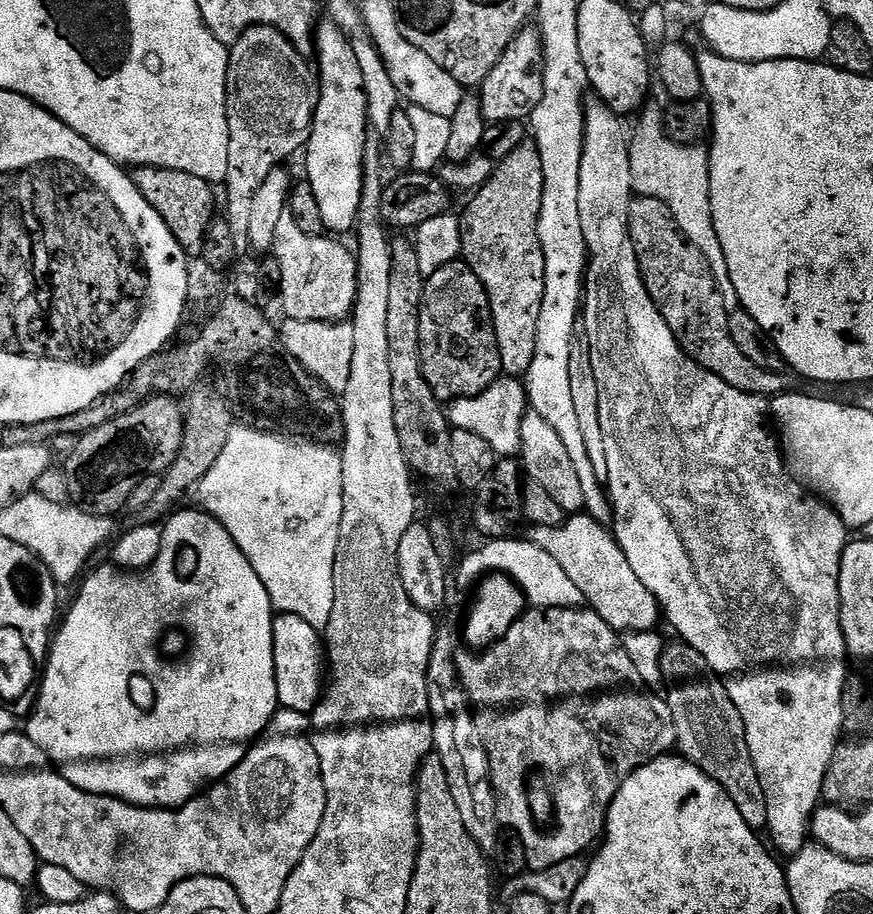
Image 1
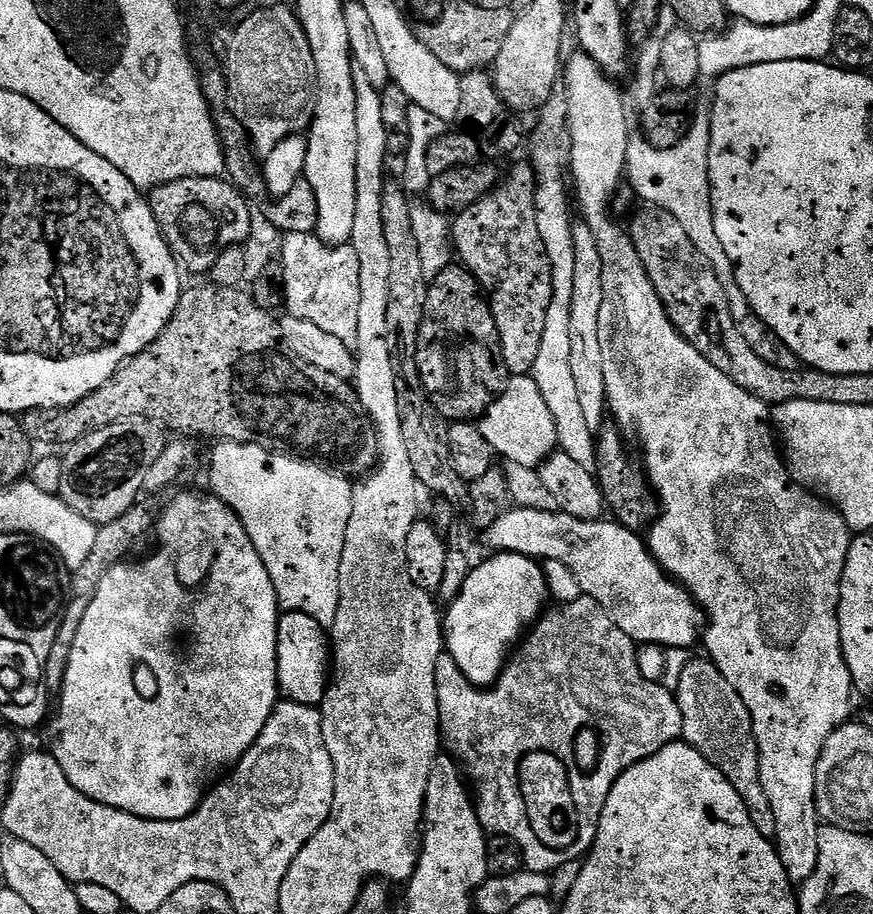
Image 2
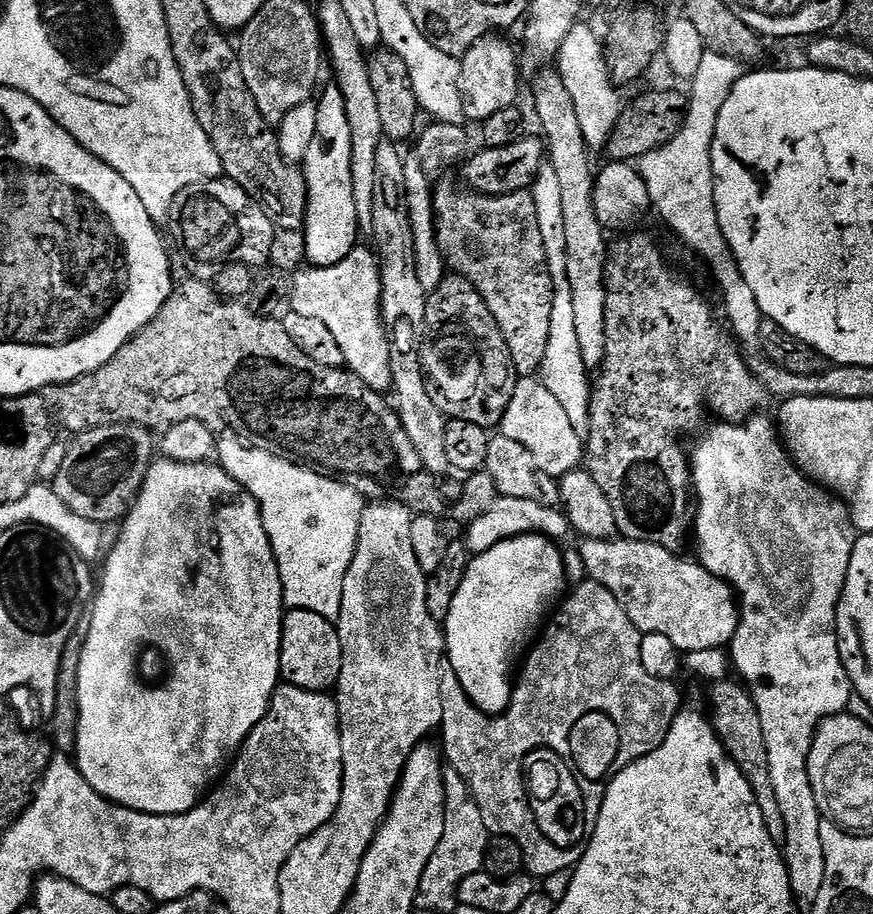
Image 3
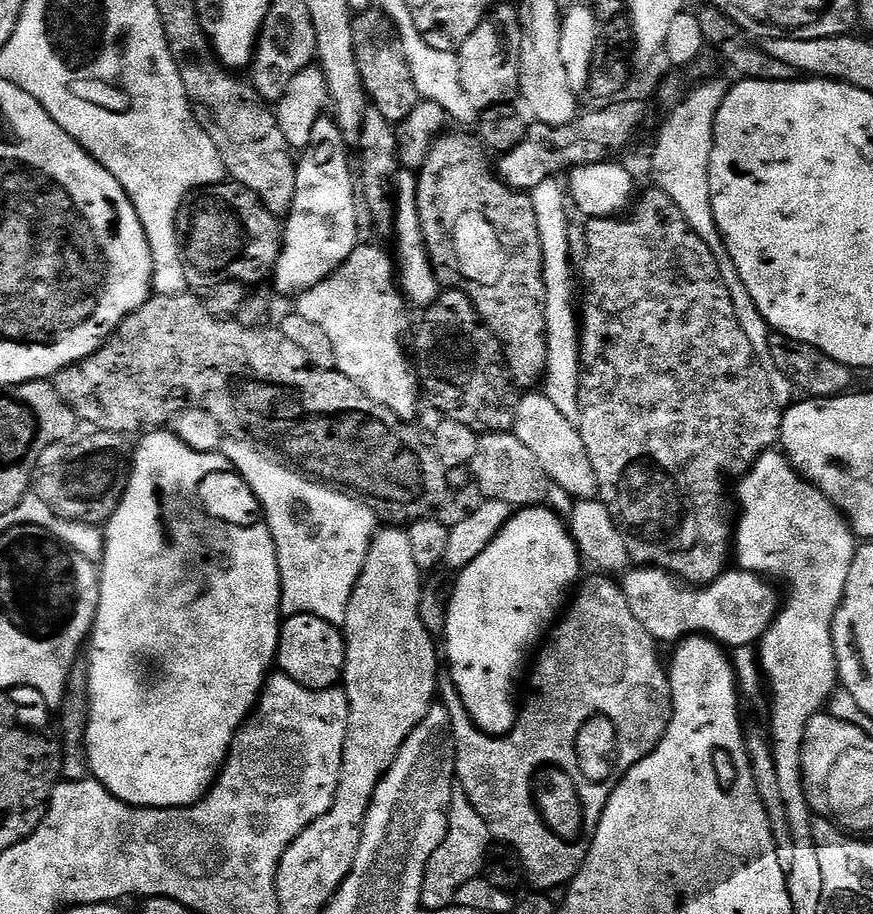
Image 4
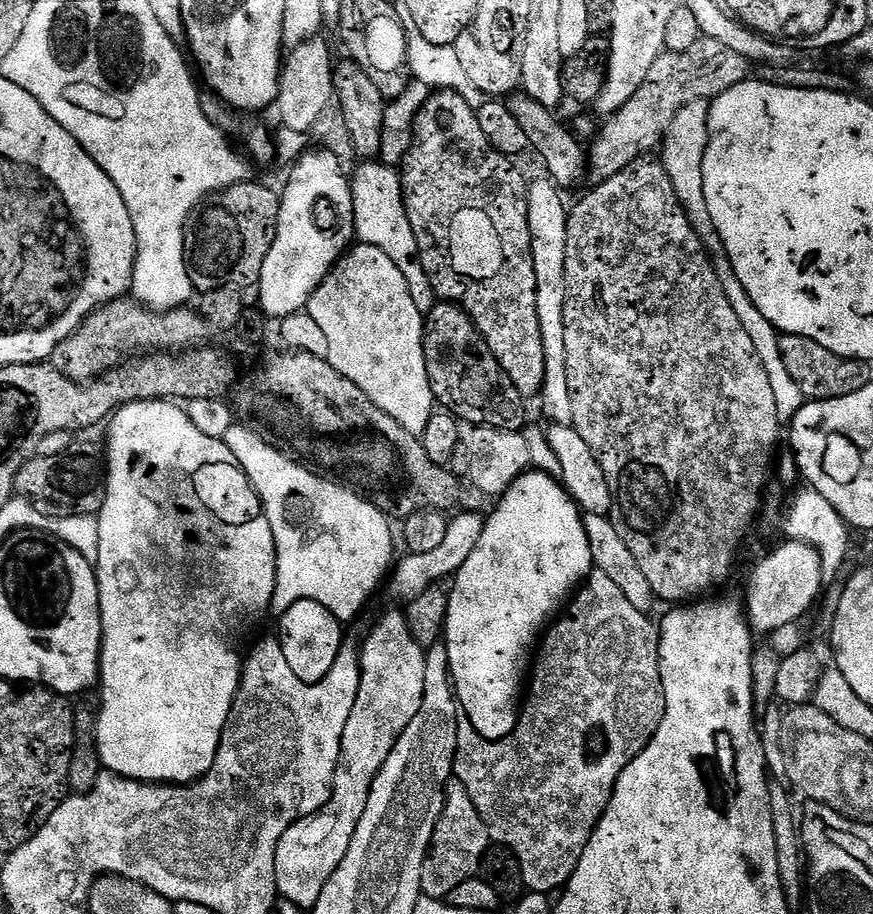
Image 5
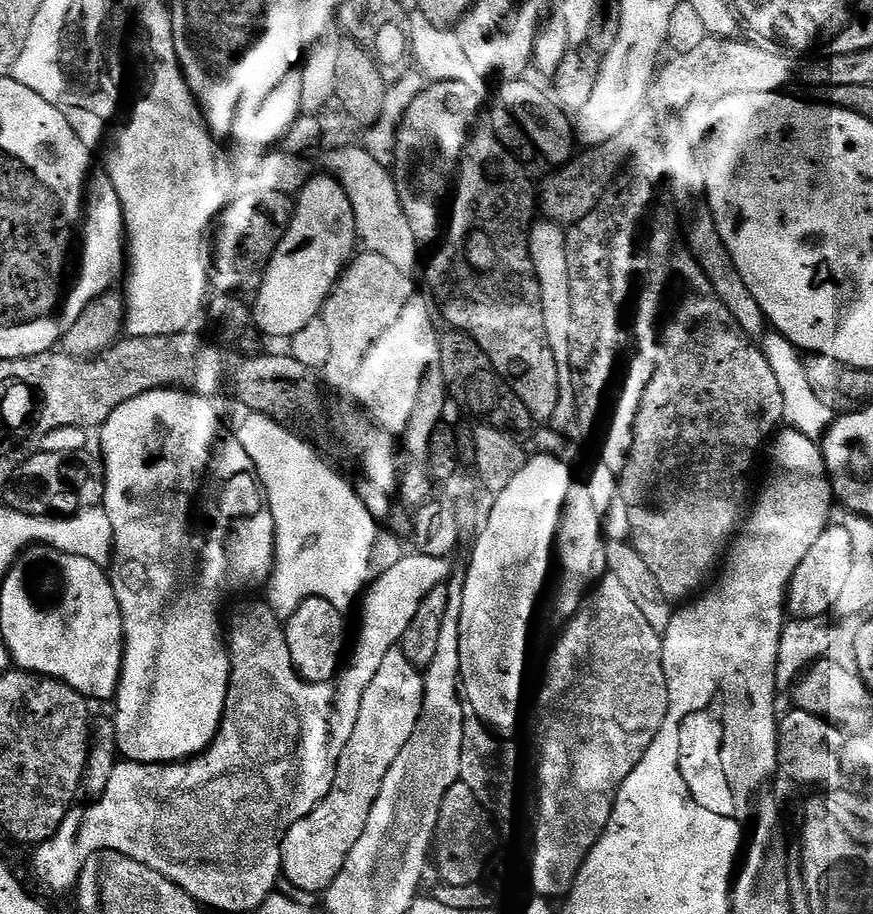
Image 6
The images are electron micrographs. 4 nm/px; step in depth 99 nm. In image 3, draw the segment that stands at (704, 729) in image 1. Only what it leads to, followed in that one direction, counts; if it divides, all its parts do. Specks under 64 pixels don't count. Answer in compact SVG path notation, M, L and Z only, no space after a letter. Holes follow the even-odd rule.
M731 679L711 685L712 693L708 700L712 703L710 723L716 731L716 737L722 742L731 758L742 770L746 782L750 782L750 790L754 790L754 798L762 810L762 818L766 822L766 830L770 830L770 838L783 845L786 838L786 826L782 818L782 810L778 810L778 798L774 798L774 786L770 782L770 766L766 758L766 738L762 734L762 718L758 718L758 710L752 701L752 694L747 687L739 683L731 684Z

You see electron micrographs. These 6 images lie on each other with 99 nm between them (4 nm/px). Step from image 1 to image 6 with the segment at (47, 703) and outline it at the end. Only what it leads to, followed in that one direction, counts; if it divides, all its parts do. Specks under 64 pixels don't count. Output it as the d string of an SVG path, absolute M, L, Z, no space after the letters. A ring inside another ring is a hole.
M160 388L158 391L147 392L138 398L134 398L130 402L126 402L122 406L118 406L118 410L114 410L114 414L110 414L110 418L99 429L100 448L104 451L102 455L102 463L104 465L104 513L110 518L110 526L112 527L112 546L114 549L114 559L110 565L110 579L112 589L114 590L114 598L118 600L120 614L122 616L122 626L124 627L124 665L120 671L120 687L116 689L114 697L114 705L116 704L116 721L114 727L116 729L116 751L125 761L134 764L175 764L177 762L187 762L195 756L199 756L201 752L206 751L216 738L216 732L220 729L220 720L224 717L224 707L226 706L226 694L228 693L228 679L230 678L230 662L228 661L228 650L226 647L226 636L220 632L220 604L227 602L231 596L236 596L239 592L244 592L247 588L256 588L267 585L268 577L272 575L272 562L276 558L276 531L274 530L274 518L272 512L268 509L266 497L260 487L259 479L254 475L254 469L250 462L250 456L246 454L246 450L242 450L242 446L234 438L223 440L220 437L220 424L216 421L216 416L211 408L209 401L202 396L194 396L190 392L181 392L170 388Z

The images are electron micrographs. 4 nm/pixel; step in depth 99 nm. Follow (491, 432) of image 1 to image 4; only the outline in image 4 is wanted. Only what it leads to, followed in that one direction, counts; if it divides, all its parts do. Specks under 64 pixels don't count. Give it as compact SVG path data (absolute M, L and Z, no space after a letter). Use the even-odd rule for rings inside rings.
M532 390L521 395L520 405L516 407L516 426L514 435L530 450L534 450L534 458L542 462L544 473L548 475L549 481L554 482L564 492L569 492L572 498L583 500L593 499L597 495L596 478L594 467L587 457L586 446L583 445L580 437L580 429L571 420L567 420L550 402L550 398L545 396L543 391Z

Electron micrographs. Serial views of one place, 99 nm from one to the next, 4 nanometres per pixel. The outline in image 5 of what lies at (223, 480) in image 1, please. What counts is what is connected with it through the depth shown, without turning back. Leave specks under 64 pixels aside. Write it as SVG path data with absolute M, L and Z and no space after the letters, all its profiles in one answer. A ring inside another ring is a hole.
M233 426L230 434L226 434L224 443L230 446L234 458L238 458L244 473L248 475L248 481L260 495L260 503L264 506L264 513L268 515L270 530L274 530L276 593L272 599L272 612L283 614L298 602L313 600L326 606L326 610L333 612L341 622L354 619L367 606L368 599L376 592L376 587L383 580L385 583L393 567L393 525L389 517L369 500L361 498L358 493L317 476L312 469L304 467L291 455L281 452L275 444L261 436L255 436L248 428Z

